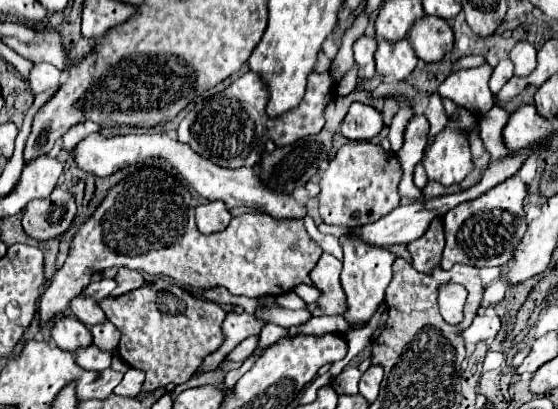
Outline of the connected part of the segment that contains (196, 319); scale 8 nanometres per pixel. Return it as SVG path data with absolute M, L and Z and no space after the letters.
M157 279L117 299L107 297L99 305L107 315L111 313L111 323L121 331L121 341L117 345L121 359L127 361L129 367L145 371L145 393L161 385L181 385L189 381L203 357L223 343L221 323L225 311L221 305L193 297L167 279Z

